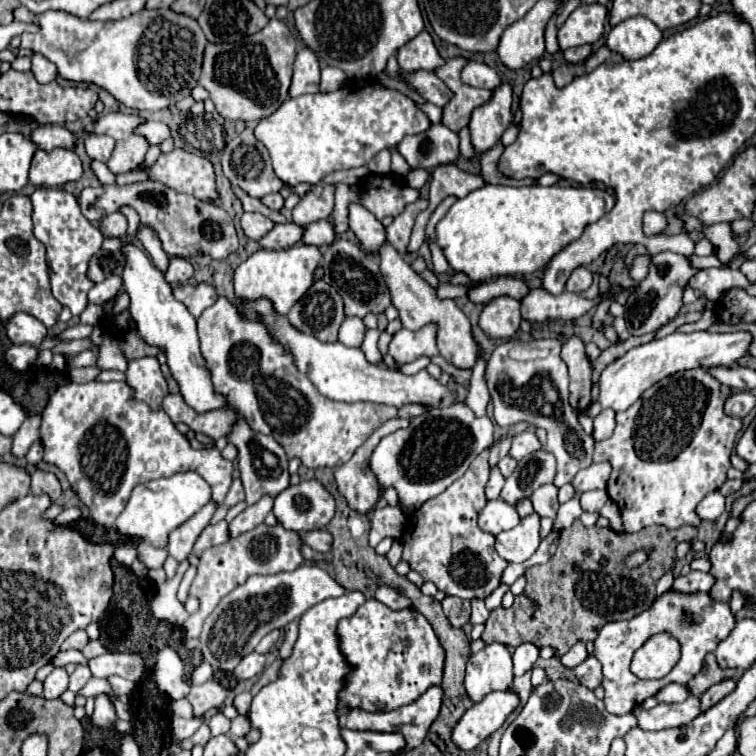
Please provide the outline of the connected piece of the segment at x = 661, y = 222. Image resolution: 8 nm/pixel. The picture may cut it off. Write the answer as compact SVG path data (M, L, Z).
M650 210L650 212L644 214L644 234L646 236L660 234L660 232L666 230L666 226L668 226L668 222L666 222L666 216L662 212Z

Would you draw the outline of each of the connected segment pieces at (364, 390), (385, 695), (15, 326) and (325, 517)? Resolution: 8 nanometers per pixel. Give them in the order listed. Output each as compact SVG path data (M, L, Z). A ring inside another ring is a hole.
M262 298L260 302L246 300L246 308L240 308L240 312L242 314L248 314L248 312L260 314L262 322L268 326L272 336L278 342L282 342L288 348L288 352L294 356L298 370L308 374L308 378L320 390L320 394L324 394L332 400L340 400L340 402L362 402L364 400L364 402L378 402L378 404L388 404L388 406L396 406L396 408L402 408L404 404L412 404L412 402L430 406L430 408L444 408L444 406L452 406L456 402L456 392L448 390L448 386L442 386L426 370L420 370L414 376L406 376L400 370L386 368L384 364L370 364L364 358L364 352L360 348L348 348L340 342L324 344L318 338L300 334L300 330L290 326L286 316L276 314L272 310L272 306L268 306L266 298Z
M370 598L352 618L340 620L338 636L340 648L352 666L348 684L340 692L340 706L366 712L390 712L414 702L430 686L442 682L444 648L430 622L414 608L396 612Z
M30 314L12 316L6 322L6 332L14 344L30 344L34 348L38 348L42 340L48 336L46 326L40 320L32 318Z
M306 480L296 486L288 486L274 498L274 510L278 522L286 530L308 532L324 528L334 516L334 498L316 480Z

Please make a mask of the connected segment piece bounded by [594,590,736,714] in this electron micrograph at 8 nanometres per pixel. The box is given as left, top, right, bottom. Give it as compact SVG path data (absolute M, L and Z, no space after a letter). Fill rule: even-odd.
M674 590L664 592L648 610L638 614L632 620L624 622L608 622L598 632L594 640L594 656L602 664L602 688L604 688L604 704L612 714L628 714L646 698L654 696L660 688L676 682L688 684L688 680L702 670L704 656L714 652L718 642L722 642L734 628L736 620L730 612L730 606L724 602L712 602L708 594L676 594ZM670 632L682 644L682 658L672 668L672 672L660 680L640 680L630 672L632 654L654 634Z

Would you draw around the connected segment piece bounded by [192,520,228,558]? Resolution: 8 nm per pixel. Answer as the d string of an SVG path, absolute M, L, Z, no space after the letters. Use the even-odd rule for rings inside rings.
M226 520L218 522L218 524L214 524L214 526L206 526L206 528L202 530L200 538L196 540L196 544L194 544L194 548L192 548L192 554L200 558L206 548L224 544L226 540L228 540L228 524L226 524Z

